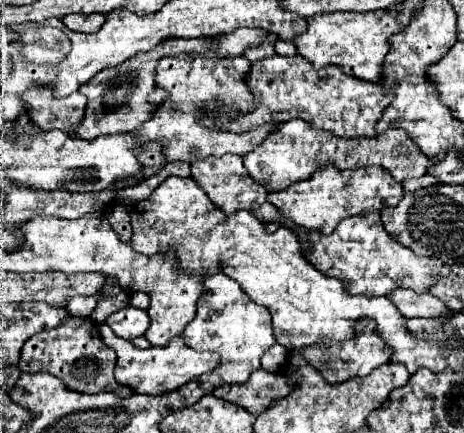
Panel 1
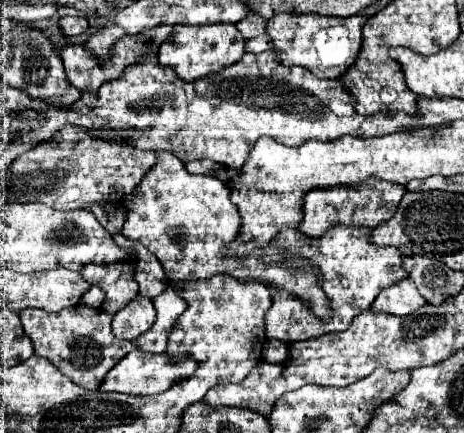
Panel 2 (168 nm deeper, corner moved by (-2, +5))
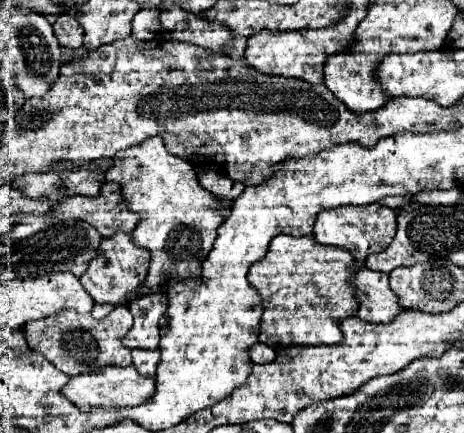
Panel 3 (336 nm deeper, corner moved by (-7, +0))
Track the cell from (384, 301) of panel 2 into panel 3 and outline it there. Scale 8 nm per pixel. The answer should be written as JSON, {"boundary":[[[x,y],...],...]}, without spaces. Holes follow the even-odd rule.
{"boundary":[[[362,267],[352,275],[352,287],[358,301],[356,317],[368,323],[390,323],[402,311],[398,297],[388,285],[388,275],[384,273]]]}

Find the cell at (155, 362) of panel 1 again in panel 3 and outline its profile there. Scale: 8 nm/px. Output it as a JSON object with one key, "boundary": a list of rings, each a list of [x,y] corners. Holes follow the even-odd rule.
{"boundary":[[[108,365],[108,369],[100,369],[100,371],[92,371],[92,373],[84,373],[78,377],[72,377],[62,389],[60,393],[66,395],[66,399],[70,399],[80,411],[92,411],[96,407],[104,407],[104,409],[122,409],[122,407],[136,407],[144,401],[148,401],[154,395],[156,383],[150,377],[142,377],[136,367],[128,365],[128,367],[116,367],[116,365]]]}

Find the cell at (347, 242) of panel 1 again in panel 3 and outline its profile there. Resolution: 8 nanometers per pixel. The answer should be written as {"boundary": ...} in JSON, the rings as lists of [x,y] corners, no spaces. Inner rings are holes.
{"boundary":[[[278,235],[268,253],[248,271],[250,285],[260,293],[264,315],[260,319],[260,343],[282,349],[288,345],[336,345],[342,341],[340,319],[356,313],[356,291],[348,283],[360,267],[344,249],[320,245],[312,235]]]}

